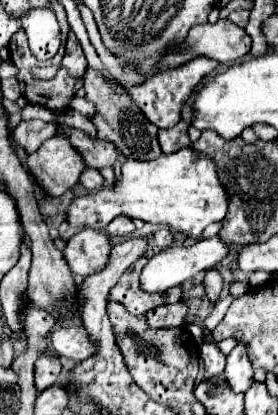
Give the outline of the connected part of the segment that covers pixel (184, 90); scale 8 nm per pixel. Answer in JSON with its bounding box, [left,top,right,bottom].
[129,56,219,128]

